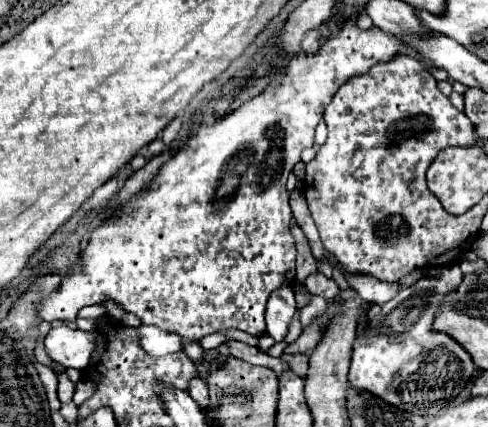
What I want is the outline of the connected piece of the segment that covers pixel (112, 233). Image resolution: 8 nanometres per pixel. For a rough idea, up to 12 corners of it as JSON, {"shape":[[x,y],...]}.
{"shape":[[337,27],[91,231],[43,321],[113,299],[261,337],[287,175],[401,39]]}

